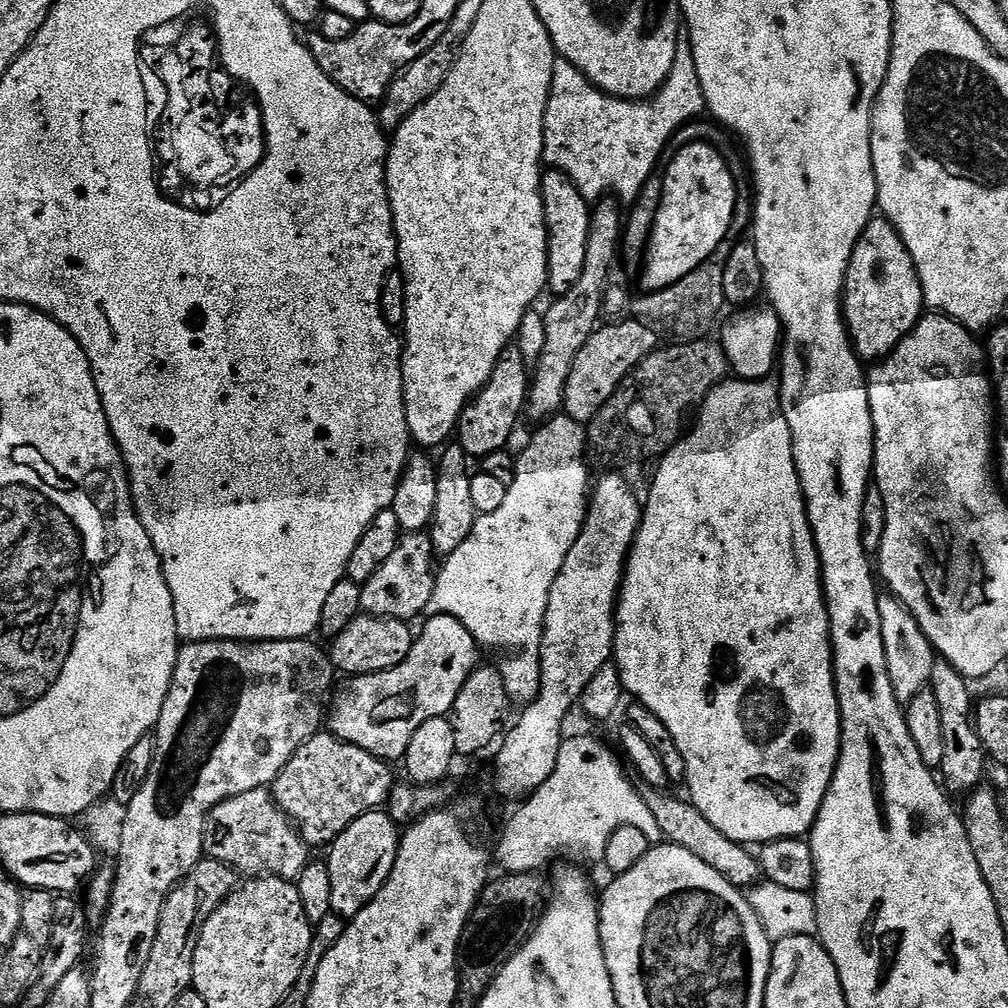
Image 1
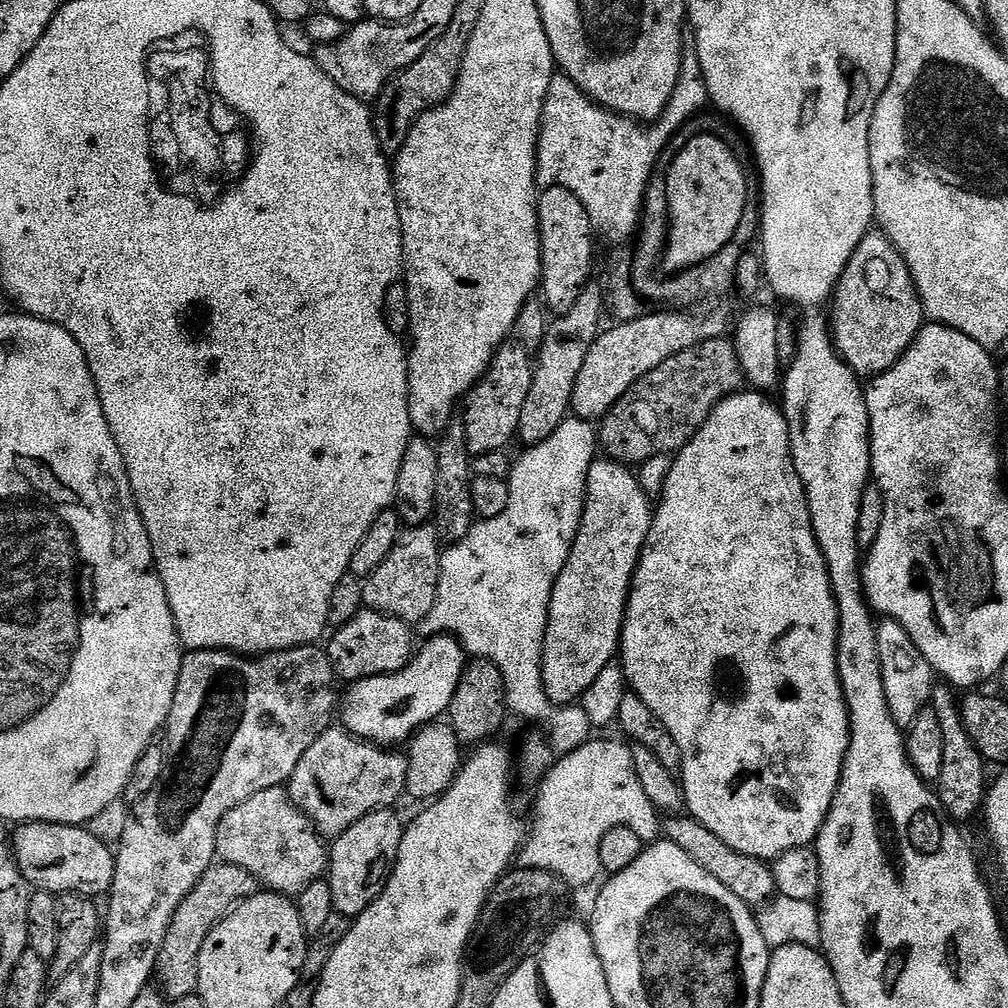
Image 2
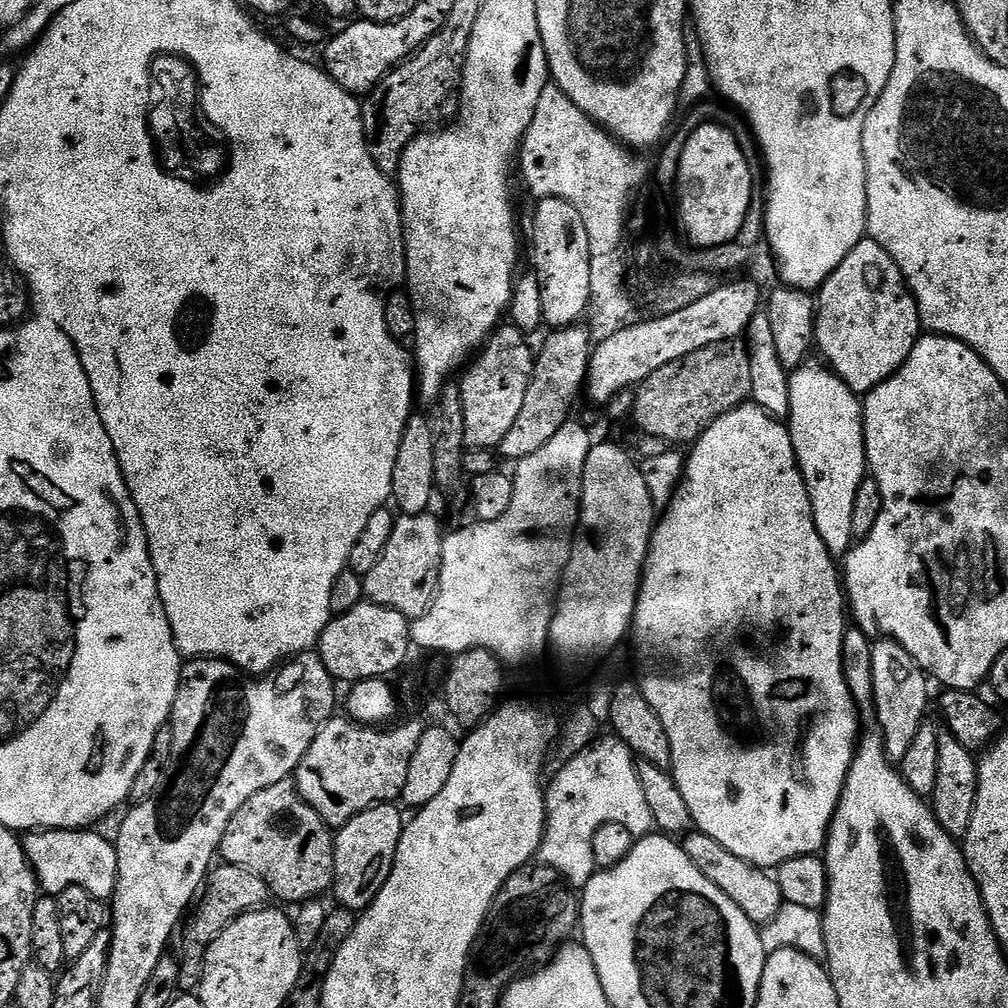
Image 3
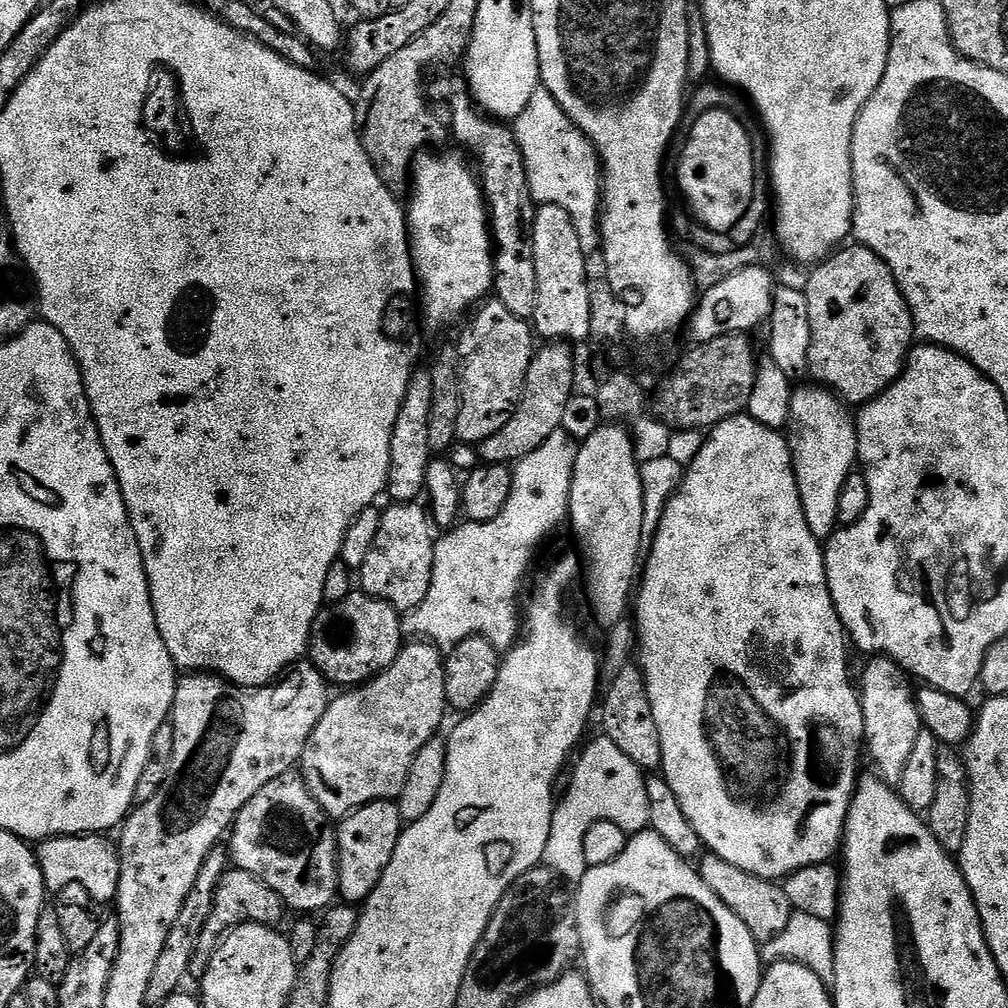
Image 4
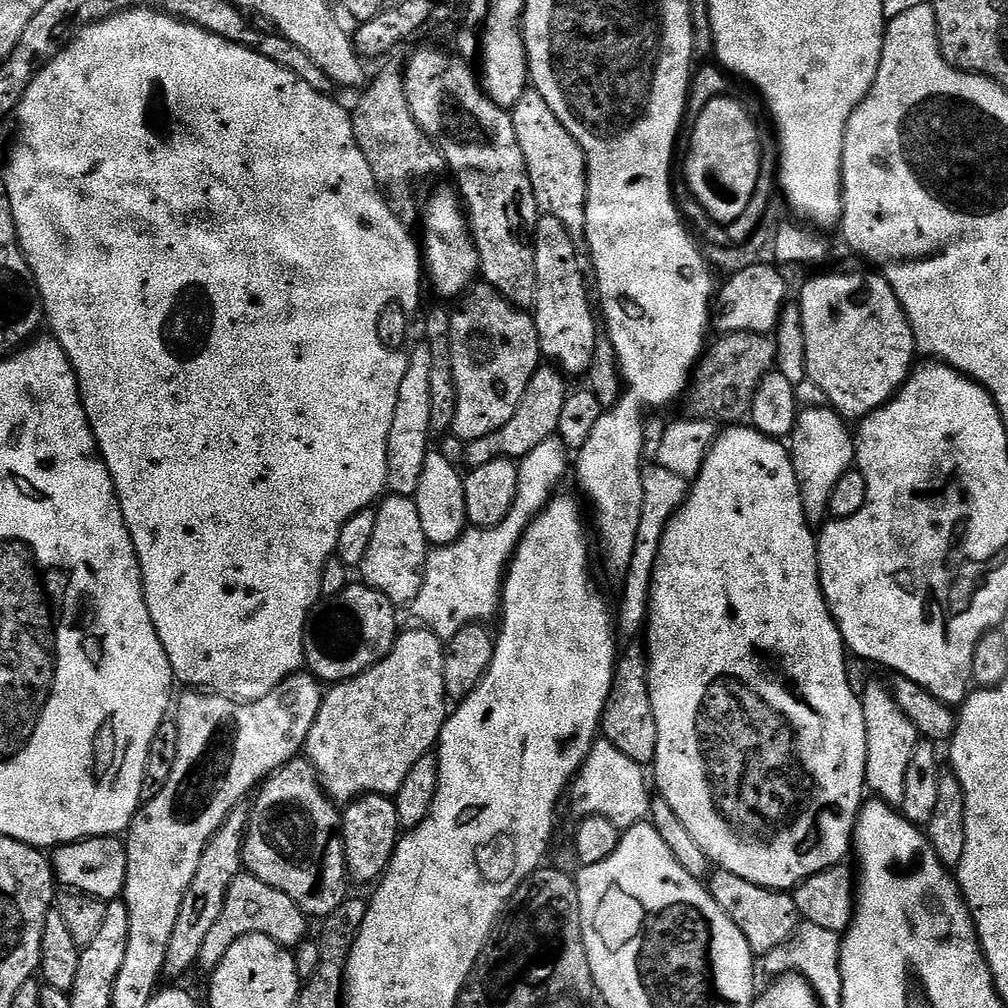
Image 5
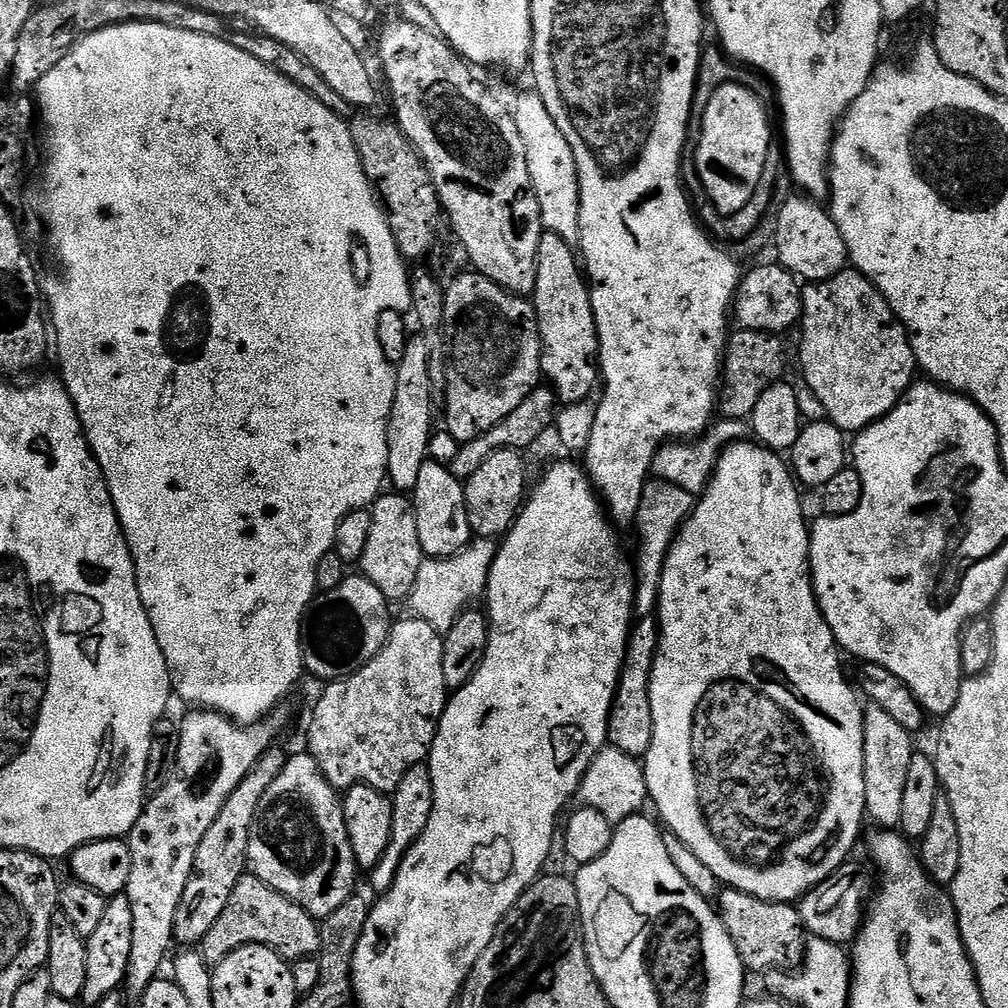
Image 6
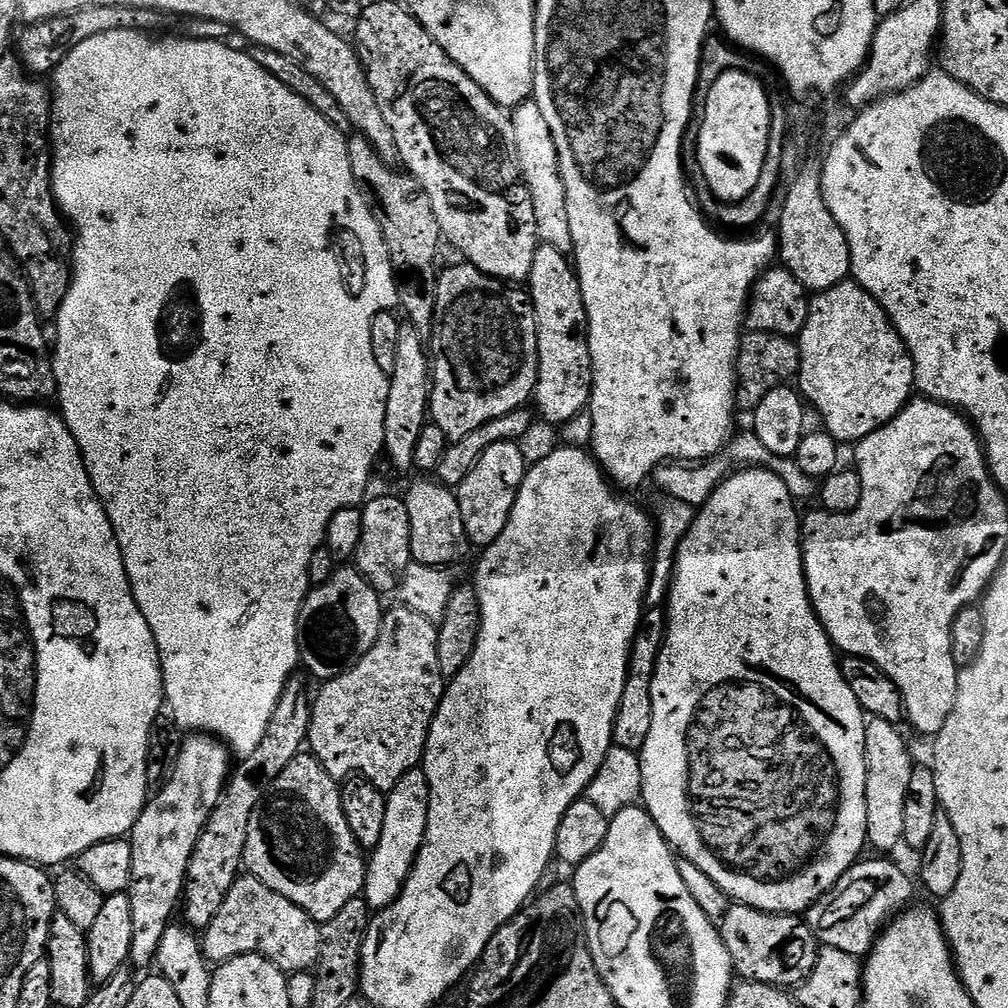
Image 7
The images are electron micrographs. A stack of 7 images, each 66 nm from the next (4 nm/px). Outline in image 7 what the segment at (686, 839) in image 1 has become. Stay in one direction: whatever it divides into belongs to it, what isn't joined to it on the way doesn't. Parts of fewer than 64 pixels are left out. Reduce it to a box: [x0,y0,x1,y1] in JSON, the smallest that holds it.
[718,903,816,990]

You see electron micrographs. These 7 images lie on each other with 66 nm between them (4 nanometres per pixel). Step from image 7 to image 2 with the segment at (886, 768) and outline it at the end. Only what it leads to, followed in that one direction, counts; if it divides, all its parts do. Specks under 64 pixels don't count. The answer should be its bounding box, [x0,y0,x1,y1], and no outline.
[876,618,934,730]

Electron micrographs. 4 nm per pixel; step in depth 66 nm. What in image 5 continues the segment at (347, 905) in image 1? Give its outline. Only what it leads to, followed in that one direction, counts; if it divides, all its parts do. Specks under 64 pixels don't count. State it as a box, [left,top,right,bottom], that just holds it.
[342,796,402,885]

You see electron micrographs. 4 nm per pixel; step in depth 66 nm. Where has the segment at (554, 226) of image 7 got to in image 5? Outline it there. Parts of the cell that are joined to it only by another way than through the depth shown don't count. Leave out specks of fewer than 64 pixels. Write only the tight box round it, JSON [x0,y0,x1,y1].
[511,90,588,240]

